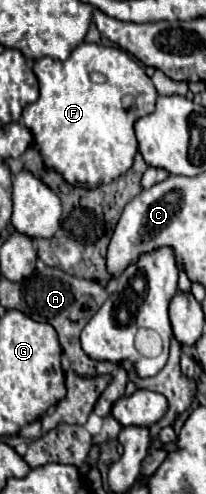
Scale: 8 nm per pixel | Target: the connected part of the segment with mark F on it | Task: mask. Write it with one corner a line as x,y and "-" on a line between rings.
82,42
66,62
52,58
36,60
34,74
40,84
40,98
24,108
22,124
30,130
34,146
42,154
44,166
58,172
68,184
88,188
110,184
112,180
126,174
138,152
134,124
136,120
154,112
158,98
156,88
146,76
144,68
134,58
130,58
128,52
116,46

